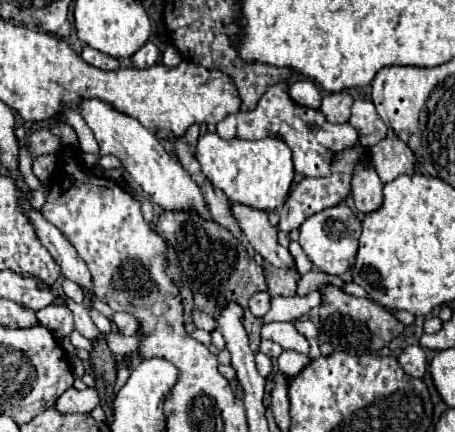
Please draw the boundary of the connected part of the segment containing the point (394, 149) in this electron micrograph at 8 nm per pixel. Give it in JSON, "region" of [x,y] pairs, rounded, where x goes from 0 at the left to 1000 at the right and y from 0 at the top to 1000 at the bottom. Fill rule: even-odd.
{"region":[[[848,317],[826,340],[813,345],[813,368],[840,414],[840,424],[857,424],[879,405],[910,405],[914,363],[905,345],[879,326],[875,317]]]}

